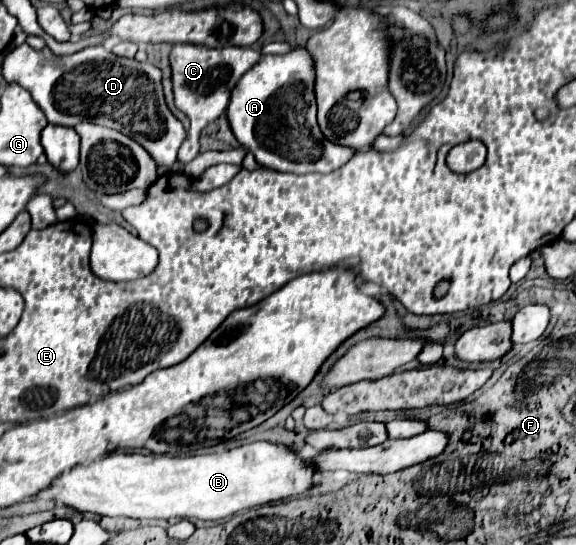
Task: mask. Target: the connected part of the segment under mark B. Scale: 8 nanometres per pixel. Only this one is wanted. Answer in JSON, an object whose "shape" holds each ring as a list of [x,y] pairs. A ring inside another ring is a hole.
{"shape":[[[250,443],[242,447],[234,447],[214,455],[191,455],[181,457],[170,454],[154,454],[145,450],[126,453],[112,451],[104,459],[92,461],[86,465],[76,465],[70,471],[64,471],[60,477],[52,481],[52,489],[56,489],[54,501],[72,507],[80,513],[94,513],[106,517],[132,517],[132,519],[204,519],[204,521],[220,521],[232,517],[234,513],[250,507],[258,507],[264,503],[272,503],[278,499],[286,499],[292,495],[300,495],[312,487],[312,467],[304,463],[292,449],[278,443]]]}

